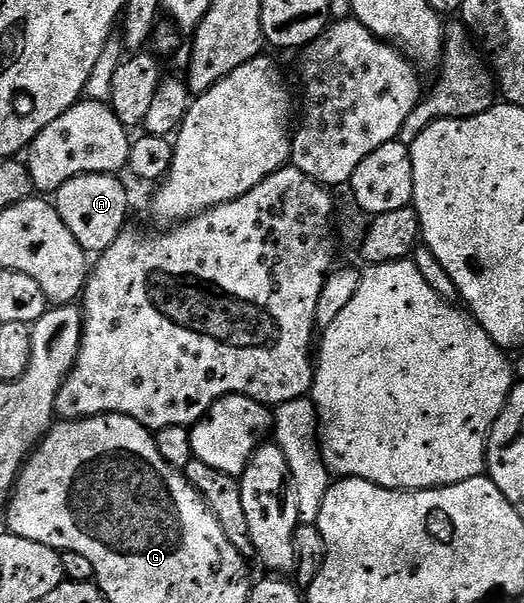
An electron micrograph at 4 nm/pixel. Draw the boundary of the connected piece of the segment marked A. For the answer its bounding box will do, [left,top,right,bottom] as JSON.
[53,174,128,256]

